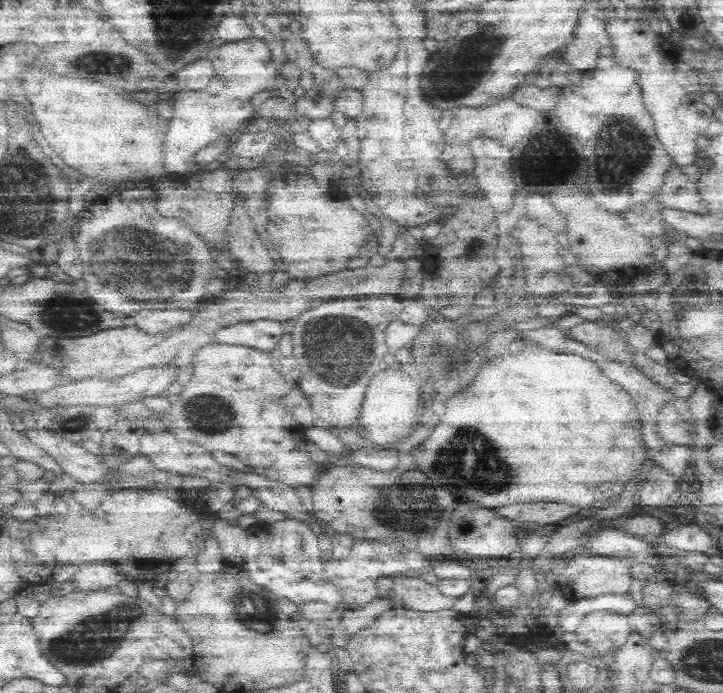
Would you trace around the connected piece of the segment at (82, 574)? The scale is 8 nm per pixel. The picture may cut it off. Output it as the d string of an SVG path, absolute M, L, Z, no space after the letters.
M100 560L94 564L82 565L76 572L75 580L72 584L76 585L77 590L87 592L104 591L105 588L117 586L124 575L119 568L117 560Z

